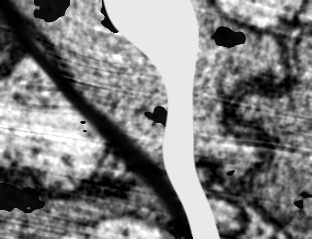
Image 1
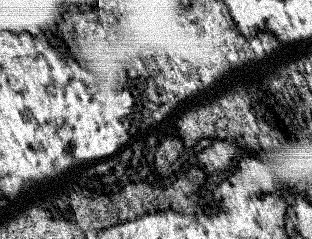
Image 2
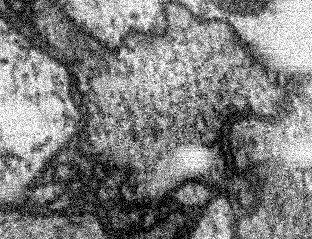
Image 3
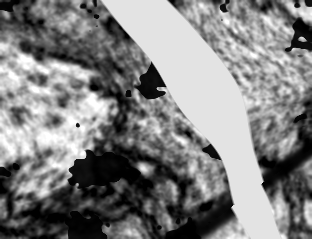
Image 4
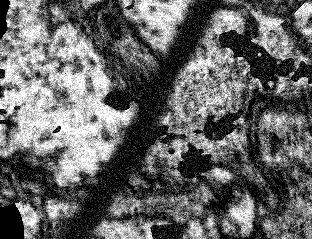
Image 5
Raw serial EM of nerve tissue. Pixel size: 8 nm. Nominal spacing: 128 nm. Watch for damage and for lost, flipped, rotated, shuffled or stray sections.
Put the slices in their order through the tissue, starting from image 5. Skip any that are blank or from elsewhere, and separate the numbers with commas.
5, 3, 4, 2, 1

